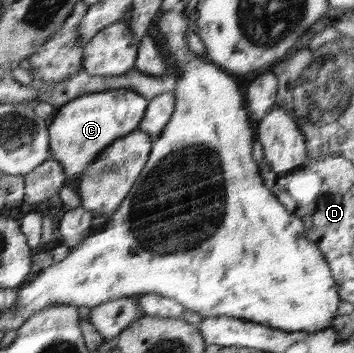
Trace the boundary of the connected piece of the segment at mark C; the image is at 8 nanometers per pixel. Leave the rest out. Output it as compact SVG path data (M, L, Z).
M118 88L82 94L62 107L55 110L51 119L51 149L52 156L64 169L71 181L80 177L83 170L92 164L98 154L114 140L134 133L143 121L149 106L146 96L134 92L132 88Z

